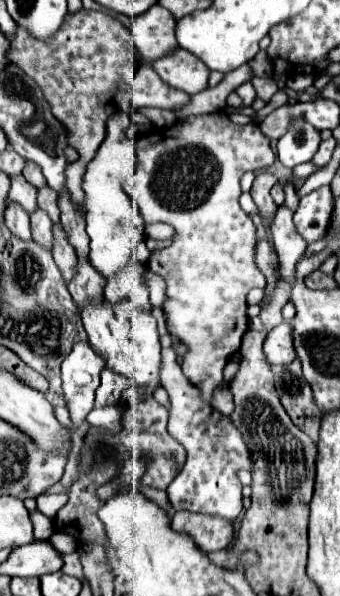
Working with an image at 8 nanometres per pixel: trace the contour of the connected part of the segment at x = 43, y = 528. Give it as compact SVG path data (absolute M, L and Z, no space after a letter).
M30 511L30 521L32 521L32 525L34 525L34 537L38 539L38 541L46 541L46 539L50 539L50 535L56 531L54 529L54 523L52 523L52 519L48 519L42 511Z

